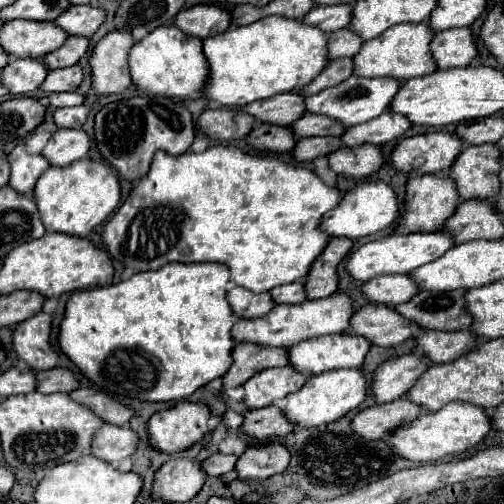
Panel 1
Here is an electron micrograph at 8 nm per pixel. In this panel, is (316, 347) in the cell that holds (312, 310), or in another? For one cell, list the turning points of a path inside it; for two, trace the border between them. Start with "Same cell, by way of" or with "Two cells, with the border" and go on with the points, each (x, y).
Two cells, with the border (288, 349), (291, 349), (291, 346), (297, 345), (299, 342), (310, 340), (311, 338), (325, 337), (329, 334), (345, 333)

